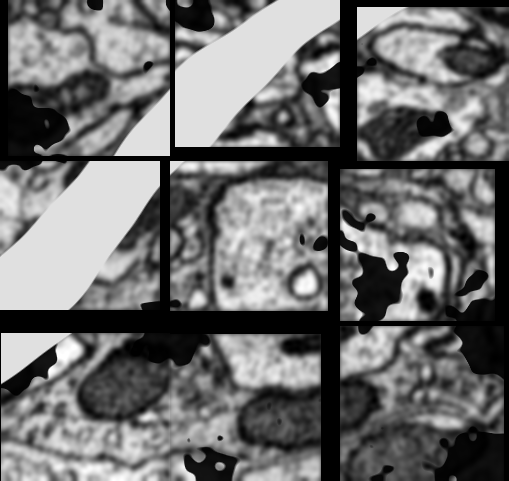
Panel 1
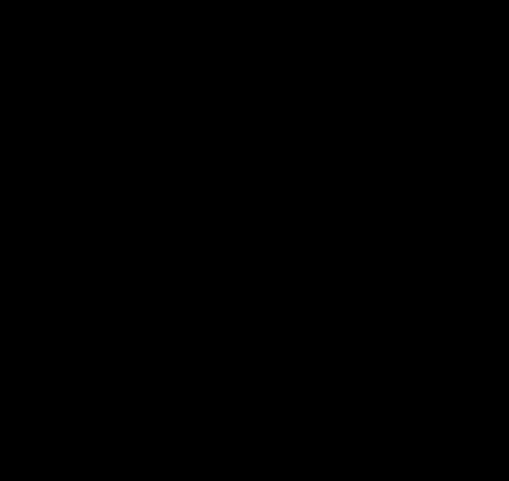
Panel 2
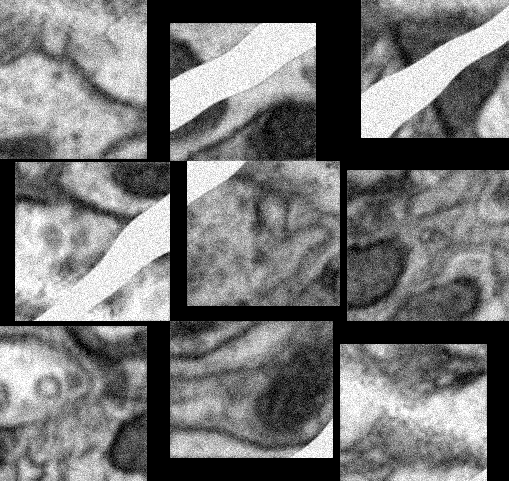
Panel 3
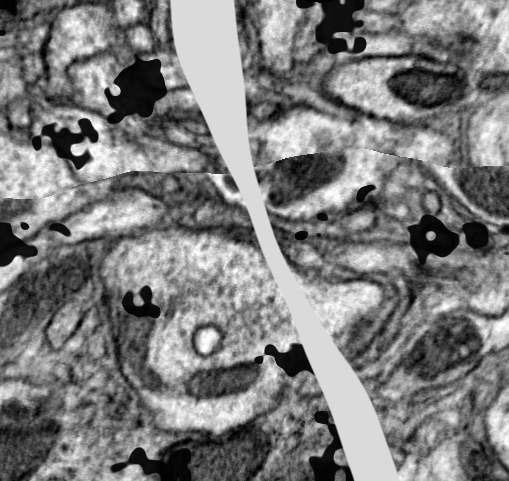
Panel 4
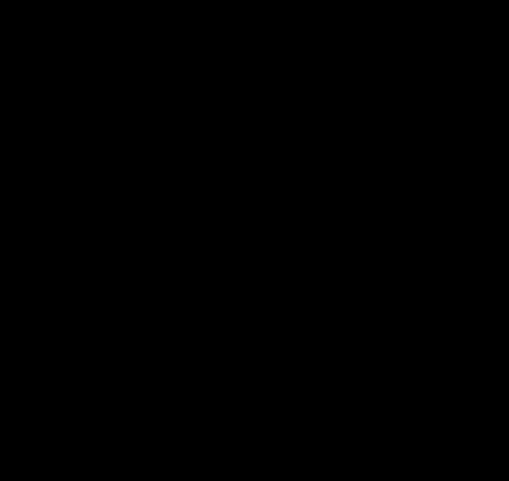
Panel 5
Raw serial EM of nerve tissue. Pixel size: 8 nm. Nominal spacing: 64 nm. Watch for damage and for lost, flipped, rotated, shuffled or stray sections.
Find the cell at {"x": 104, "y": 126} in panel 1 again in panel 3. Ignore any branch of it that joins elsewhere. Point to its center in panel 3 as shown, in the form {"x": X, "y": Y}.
{"x": 262, "y": 340}

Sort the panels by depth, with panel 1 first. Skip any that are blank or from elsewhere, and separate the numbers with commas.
1, 4, 3

